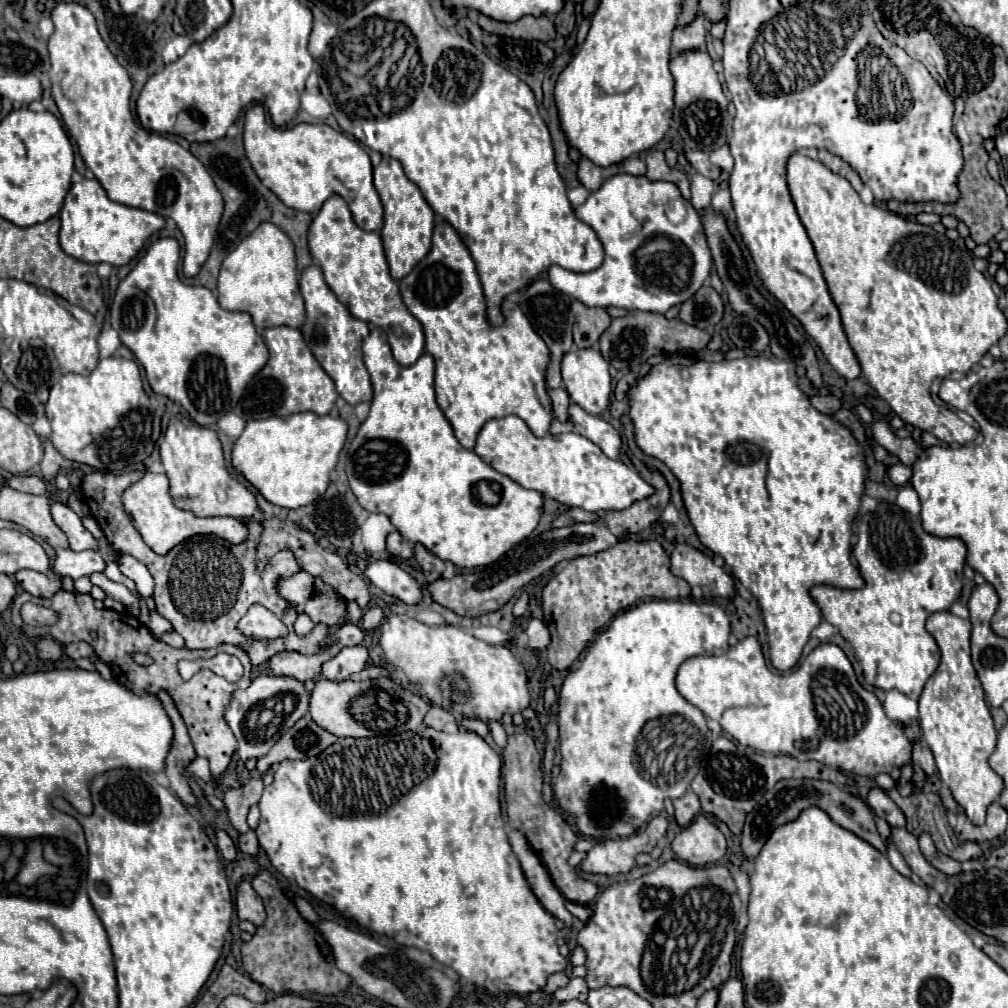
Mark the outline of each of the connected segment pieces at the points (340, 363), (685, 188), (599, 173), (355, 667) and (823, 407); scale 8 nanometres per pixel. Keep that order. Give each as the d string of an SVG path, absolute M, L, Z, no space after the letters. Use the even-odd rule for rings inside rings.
M309 265L299 281L299 289L301 289L301 297L305 301L305 309L307 309L307 319L301 327L301 333L305 337L305 343L309 345L309 349L313 351L313 355L317 357L317 361L321 363L321 367L325 369L325 373L333 379L337 393L349 403L349 405L357 405L363 401L371 401L373 397L373 389L371 389L371 381L369 381L369 373L363 365L363 353L361 353L361 343L363 337L367 335L367 323L353 319L349 315L349 311L345 309L345 305L341 301L337 301L335 293L327 287L323 273L317 265ZM353 321L353 347L351 347L351 323Z
M659 149L649 151L647 157L645 157L645 161L647 161L647 173L645 173L645 175L647 175L651 181L657 181L657 179L661 179L661 181L671 181L671 183L675 183L675 185L681 189L681 195L683 195L685 199L691 199L687 175L685 175L683 171L675 169L675 167L669 167L669 165L665 163L663 151L659 151Z
M581 159L579 161L579 181L589 189L589 191L595 191L595 189L599 189L601 187L601 183L607 179L607 177L611 177L611 175L615 175L615 173L621 173L621 163L619 165L613 165L613 167L607 167L607 169L601 169L601 167L597 167L595 163L591 163L589 159Z
M363 645L345 647L333 659L325 661L325 665L321 667L321 675L329 681L343 681L349 675L363 671L367 665L367 659L369 659L369 653Z
M813 395L809 399L811 399L813 407L821 411L821 413L827 413L827 415L833 415L839 407L842 407L841 400L836 397L819 397L819 395Z

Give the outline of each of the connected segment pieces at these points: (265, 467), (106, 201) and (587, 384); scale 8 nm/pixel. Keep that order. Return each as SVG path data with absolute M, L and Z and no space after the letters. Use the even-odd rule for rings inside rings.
M293 413L287 417L255 419L233 445L231 463L269 503L285 509L299 509L313 503L329 485L329 473L337 465L339 451L347 437L347 423L341 417L319 417L315 413Z
M97 179L73 183L59 217L59 243L67 255L85 263L109 263L115 267L127 265L141 251L145 241L165 225L165 219L157 213L111 201Z
M575 349L561 361L565 389L573 403L591 415L605 411L611 395L609 363L597 349Z

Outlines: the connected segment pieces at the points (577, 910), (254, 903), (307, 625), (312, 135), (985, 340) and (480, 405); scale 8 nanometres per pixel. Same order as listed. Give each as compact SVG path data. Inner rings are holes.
M565 901L565 907L567 907L567 911L573 915L573 917L577 917L579 921L587 921L589 917L591 917L591 913L593 913L593 909L589 907L589 905L577 905L577 903L571 903L571 901Z
M243 881L243 883L237 887L235 907L237 907L239 919L251 921L255 927L263 925L263 921L265 921L265 907L263 907L261 897L257 895L257 891L251 887L249 881Z
M299 615L297 621L295 621L295 633L297 633L299 637L309 635L309 633L313 631L313 627L315 627L315 623L313 623L307 615Z
M253 105L245 115L243 145L247 159L261 183L271 189L285 205L307 213L317 213L323 201L331 193L337 193L347 201L353 219L361 229L381 229L383 207L373 187L371 161L355 139L349 139L345 133L335 131L329 125L299 123L291 129L275 129L267 121L265 109L261 105Z
M793 153L787 161L787 185L789 185L789 191L791 191L791 197L793 197L793 203L797 207L797 213L799 213L799 219L801 223L805 225L807 229L807 235L815 247L815 255L817 255L817 261L823 269L823 277L825 277L825 283L829 287L829 293L841 313L841 323L843 323L843 329L845 329L845 335L849 339L849 345L861 365L861 371L863 371L863 377L867 379L867 383L877 391L877 395L881 399L885 399L891 409L909 425L921 429L921 431L929 431L933 433L935 437L939 437L941 441L945 443L959 443L959 445L965 445L969 441L973 441L977 437L977 431L967 425L965 421L961 421L957 417L957 413L946 408L939 407L933 397L931 397L931 385L935 379L942 379L947 377L949 373L953 371L961 371L961 373L967 373L987 351L991 345L995 345L1007 331L1007 319L1005 315L1001 313L1001 309L997 307L997 295L993 293L989 281L985 279L983 273L979 273L975 267L973 267L973 255L971 251L963 251L957 247L957 243L949 241L943 233L937 233L933 227L929 225L921 225L919 221L913 221L911 217L901 217L901 215L895 215L891 211L885 211L877 205L865 205L857 191L849 185L849 181L841 175L835 175L831 169L827 169L821 161L815 161L811 157L805 157L803 153Z
M447 221L435 223L431 251L399 281L399 291L409 313L423 325L425 349L435 359L437 405L465 449L475 447L483 423L495 417L517 415L537 437L548 433L553 418L546 386L549 349L521 309L511 309L499 327L487 323L475 263Z

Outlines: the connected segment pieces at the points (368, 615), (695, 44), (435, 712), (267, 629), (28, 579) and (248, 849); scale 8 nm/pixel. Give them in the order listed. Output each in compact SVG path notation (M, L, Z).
M373 605L363 615L363 627L365 629L375 629L381 623L381 619L383 619L383 609L377 607L377 605Z
M697 13L697 21L693 21L693 25L675 27L671 53L683 53L689 49L703 49L705 47L705 35L707 35L705 23L707 23L705 15Z
M429 707L427 715L425 715L425 725L433 727L433 729L443 729L445 723L449 723L449 721L455 721L453 715L441 707Z
M251 605L237 623L237 629L251 641L273 641L289 633L285 623L263 605Z
M23 569L15 575L17 583L31 595L37 595L37 597L53 597L53 593L61 587L61 581L59 577L57 579L49 579L47 575L39 573L39 571L29 571L29 569Z
M249 829L245 835L239 835L239 839L237 839L237 847L239 847L243 853L247 853L247 855L257 855L257 851L259 851L259 843L257 843L255 833Z

